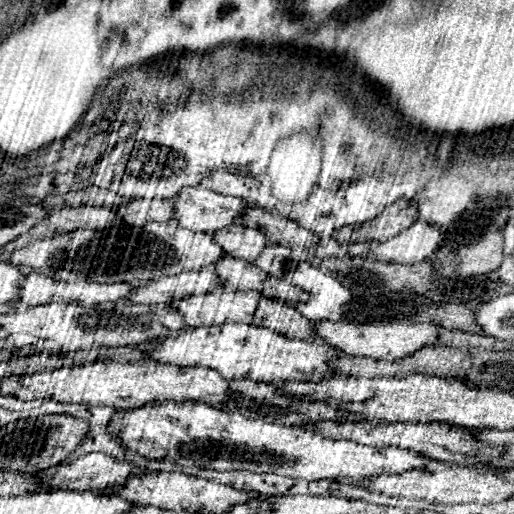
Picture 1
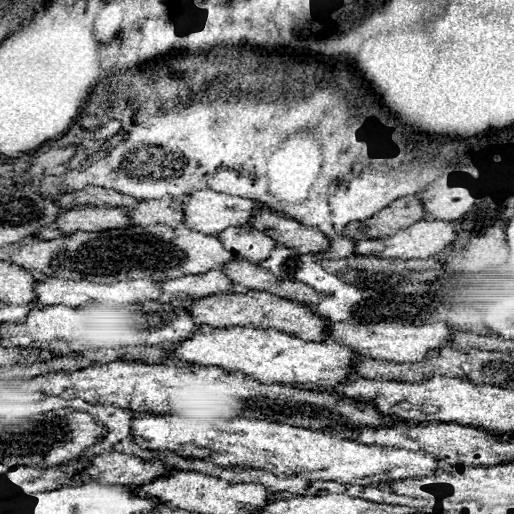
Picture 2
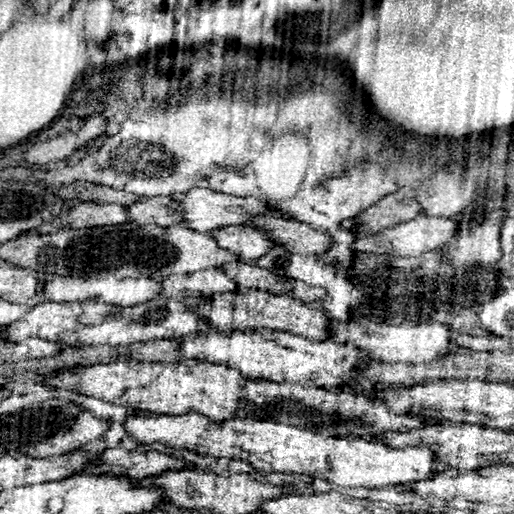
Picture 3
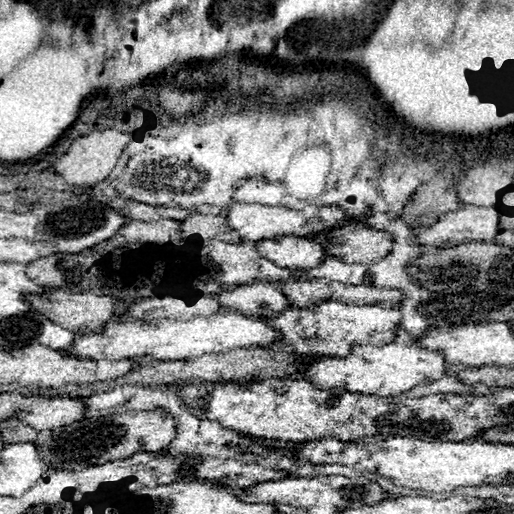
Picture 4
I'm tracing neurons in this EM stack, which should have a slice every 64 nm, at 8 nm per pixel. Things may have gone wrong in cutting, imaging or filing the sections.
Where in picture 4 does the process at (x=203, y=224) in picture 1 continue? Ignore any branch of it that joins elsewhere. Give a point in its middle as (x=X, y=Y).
(x=254, y=223)

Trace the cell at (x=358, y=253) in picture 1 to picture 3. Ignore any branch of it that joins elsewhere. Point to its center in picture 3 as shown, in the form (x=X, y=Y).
(x=426, y=234)

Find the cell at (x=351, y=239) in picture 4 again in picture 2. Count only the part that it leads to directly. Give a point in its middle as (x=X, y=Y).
(x=305, y=240)

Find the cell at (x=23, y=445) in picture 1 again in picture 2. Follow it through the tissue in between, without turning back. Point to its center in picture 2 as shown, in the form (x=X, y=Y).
(x=49, y=439)

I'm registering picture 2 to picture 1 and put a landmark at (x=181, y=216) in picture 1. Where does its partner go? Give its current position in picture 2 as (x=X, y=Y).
(x=181, y=216)

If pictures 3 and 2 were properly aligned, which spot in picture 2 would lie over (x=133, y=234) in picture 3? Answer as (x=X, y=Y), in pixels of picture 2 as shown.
(x=145, y=238)

